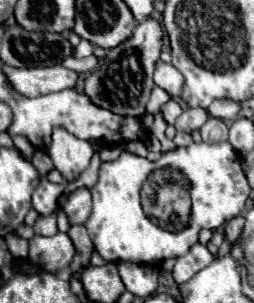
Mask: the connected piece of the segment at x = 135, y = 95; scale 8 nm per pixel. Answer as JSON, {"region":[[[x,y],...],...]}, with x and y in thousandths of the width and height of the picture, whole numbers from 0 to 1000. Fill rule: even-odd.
{"region":[[[606,63],[543,76],[528,116],[504,135],[472,142],[457,162],[433,162],[425,182],[394,201],[394,228],[362,234],[339,254],[331,314],[346,314],[346,327],[370,347],[441,366],[472,386],[559,386],[575,373],[575,340],[606,287],[598,234],[630,195],[630,168],[638,168],[630,76]]]}

